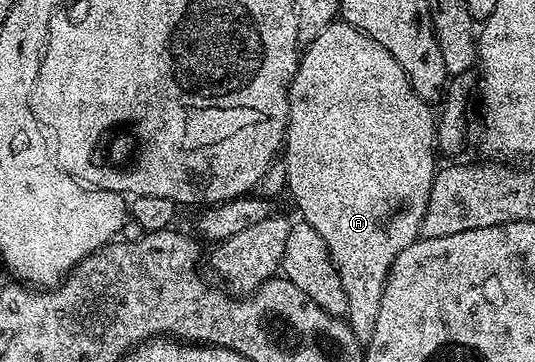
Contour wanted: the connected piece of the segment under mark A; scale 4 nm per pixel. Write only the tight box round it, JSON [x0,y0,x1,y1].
[284,19,436,346]

